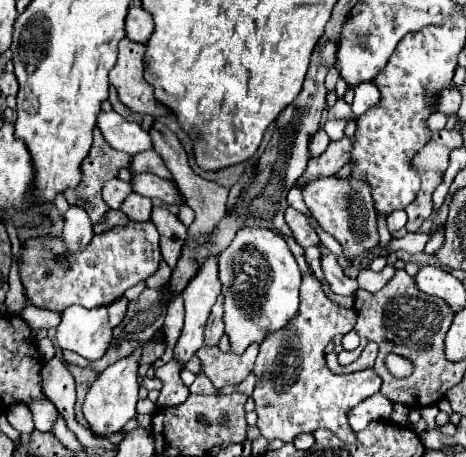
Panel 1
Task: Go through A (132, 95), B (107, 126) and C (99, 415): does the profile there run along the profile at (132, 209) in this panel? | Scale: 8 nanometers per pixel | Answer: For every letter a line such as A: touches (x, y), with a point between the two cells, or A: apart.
A: apart
B: apart
C: apart

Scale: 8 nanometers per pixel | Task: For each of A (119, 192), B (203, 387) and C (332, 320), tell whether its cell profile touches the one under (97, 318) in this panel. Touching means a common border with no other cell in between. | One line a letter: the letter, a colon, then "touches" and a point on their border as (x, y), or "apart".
A: apart
B: apart
C: apart

